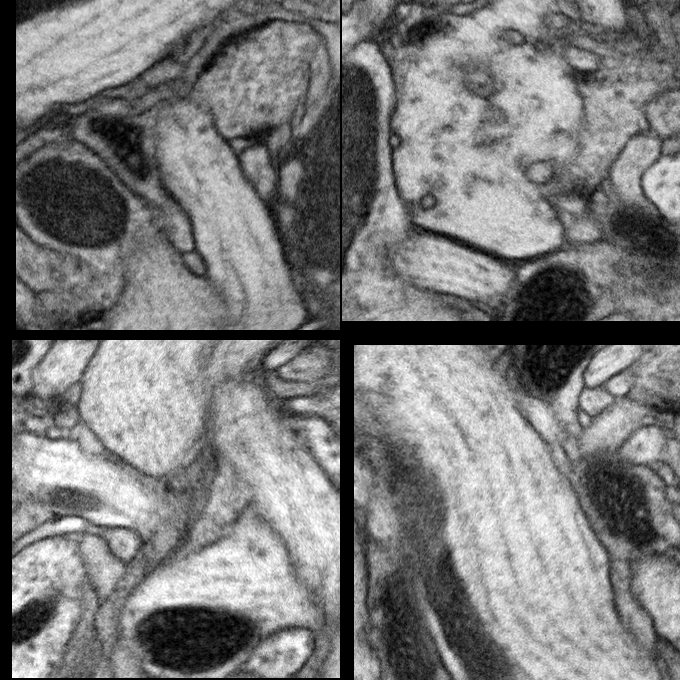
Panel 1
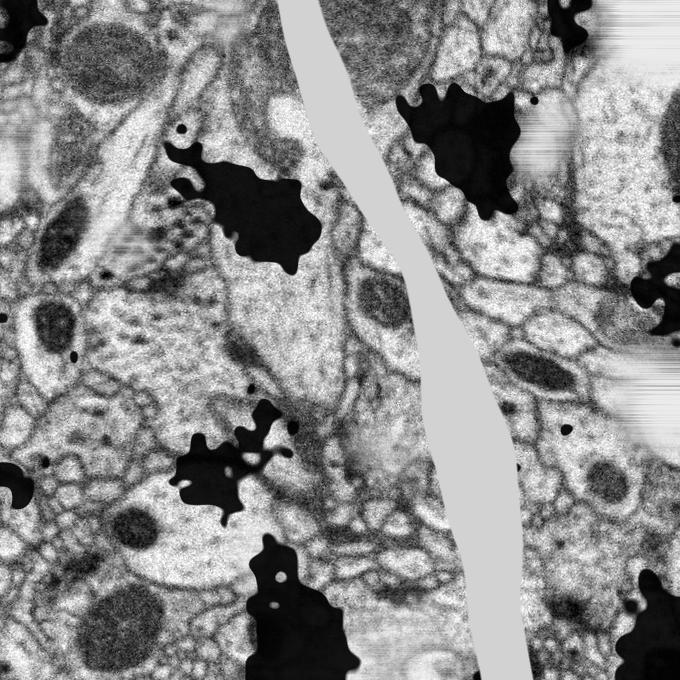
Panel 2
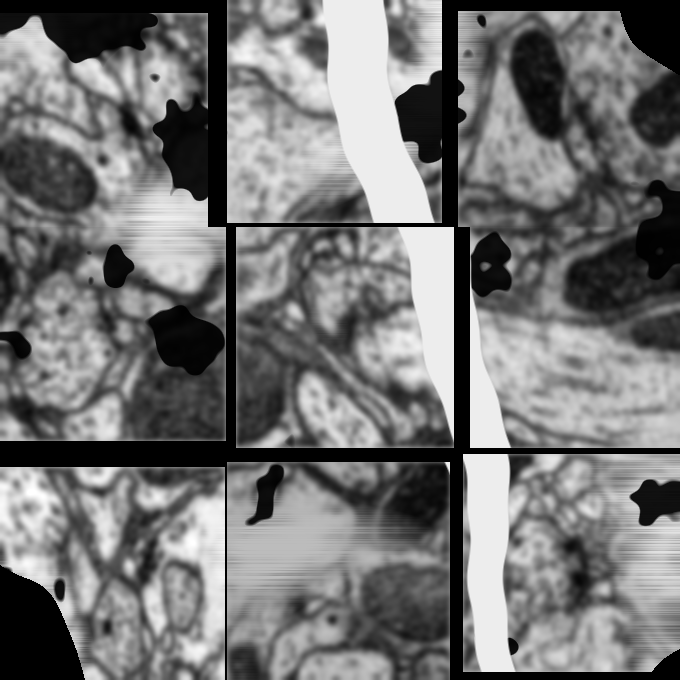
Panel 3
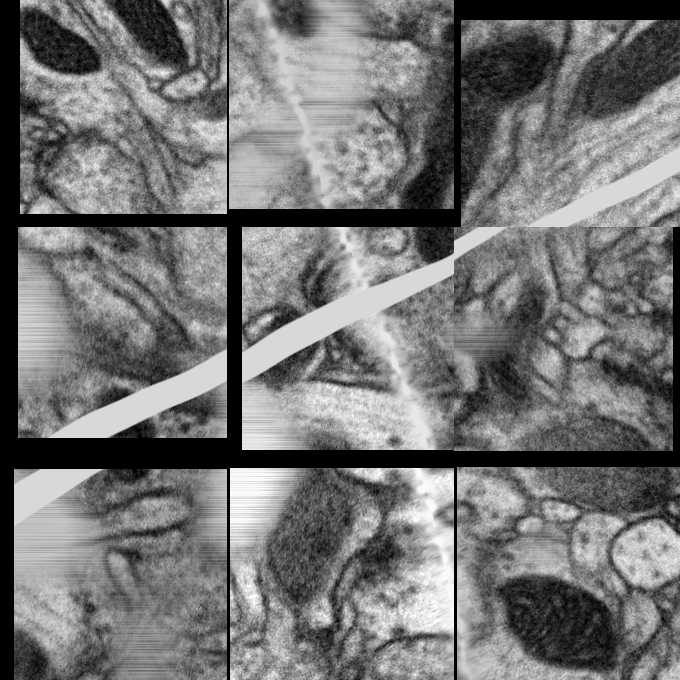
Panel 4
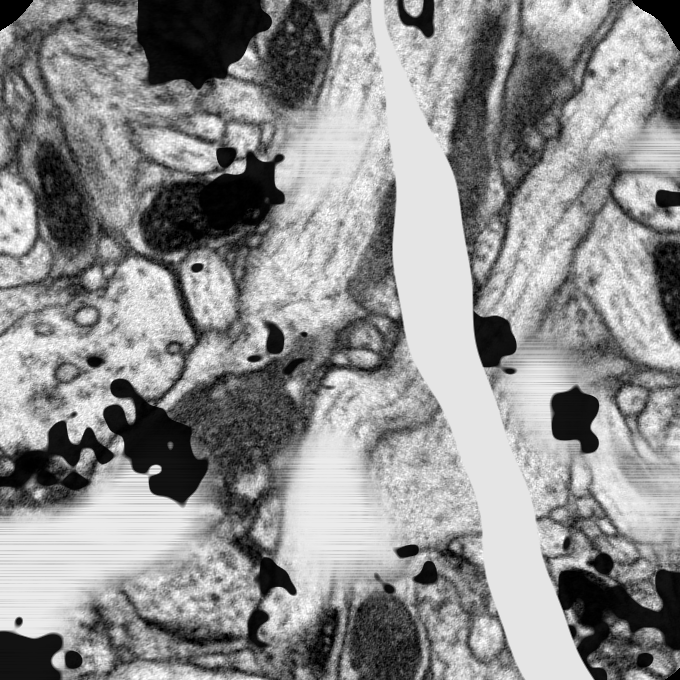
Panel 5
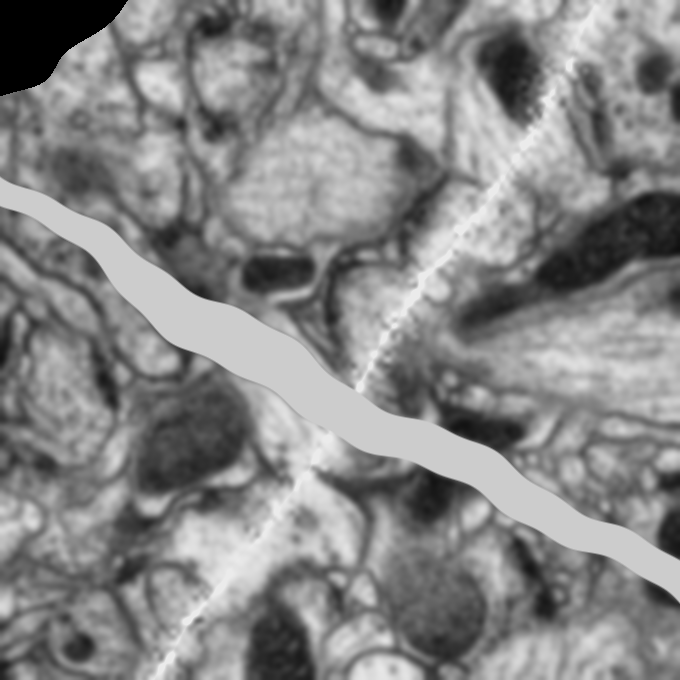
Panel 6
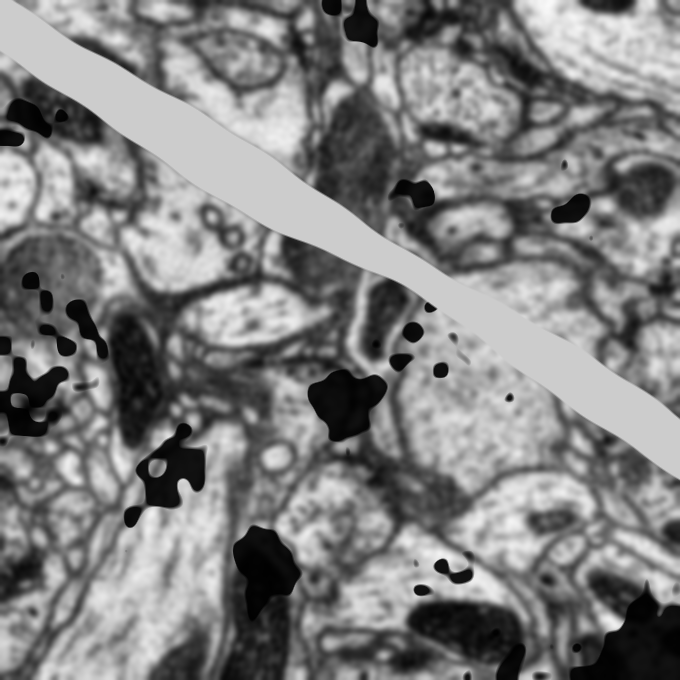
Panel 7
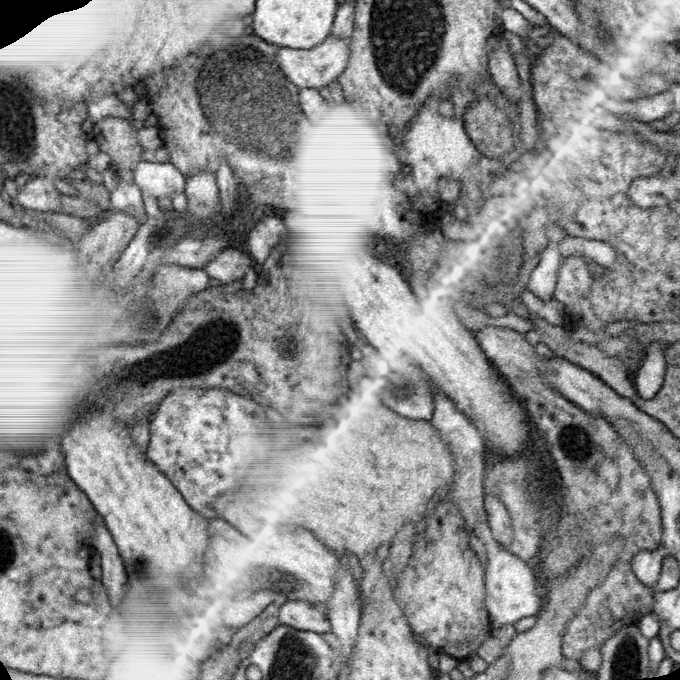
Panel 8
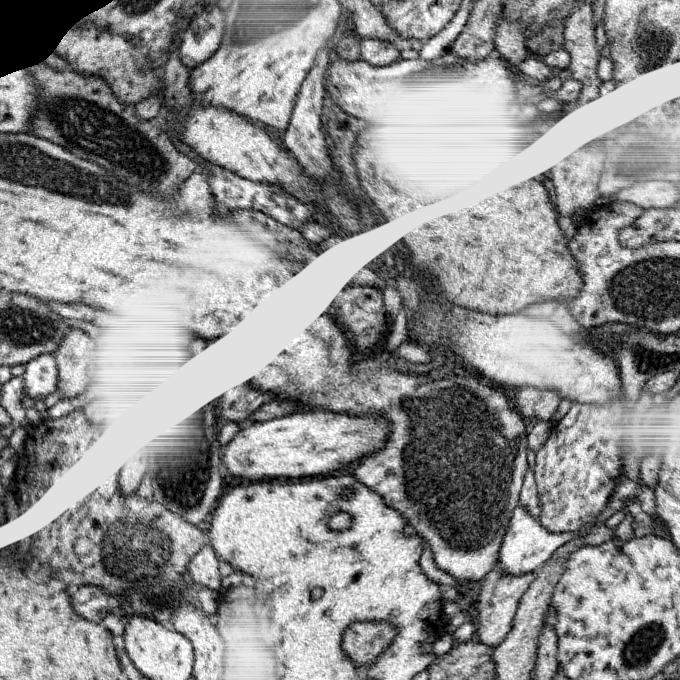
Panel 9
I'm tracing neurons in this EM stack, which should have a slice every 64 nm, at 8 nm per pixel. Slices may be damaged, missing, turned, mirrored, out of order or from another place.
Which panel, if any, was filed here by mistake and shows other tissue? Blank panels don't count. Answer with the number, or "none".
2

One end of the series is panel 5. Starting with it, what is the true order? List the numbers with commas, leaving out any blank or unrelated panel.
5, 1, 9, 3, 7, 6, 4, 8

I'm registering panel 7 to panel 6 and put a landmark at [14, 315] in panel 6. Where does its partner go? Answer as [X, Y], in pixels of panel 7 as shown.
[538, 91]

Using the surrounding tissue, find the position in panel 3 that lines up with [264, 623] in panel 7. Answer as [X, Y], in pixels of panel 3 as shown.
[633, 271]

